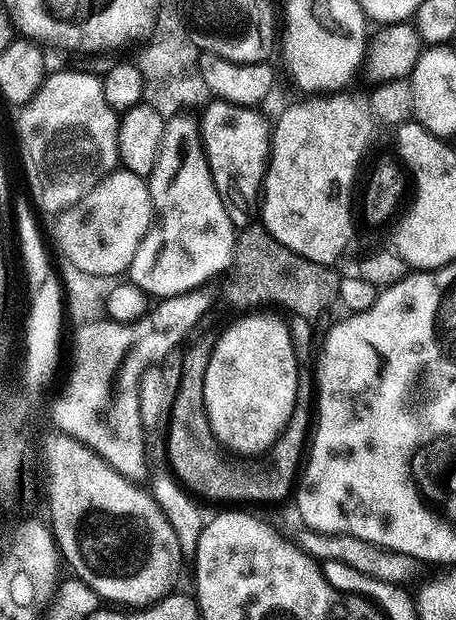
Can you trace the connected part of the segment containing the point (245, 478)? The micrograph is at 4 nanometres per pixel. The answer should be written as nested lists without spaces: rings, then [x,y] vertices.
[[[303,315],[294,316],[290,320],[292,331],[292,345],[295,347],[297,363],[297,385],[295,407],[291,411],[291,419],[285,425],[285,430],[278,437],[264,458],[265,465],[256,465],[254,458],[249,455],[234,455],[222,441],[213,433],[211,423],[207,419],[207,407],[203,399],[203,393],[181,393],[179,399],[175,398],[173,407],[167,418],[169,427],[169,462],[168,468],[174,477],[185,486],[190,494],[198,498],[206,497],[209,501],[233,501],[229,503],[241,503],[237,501],[281,501],[285,496],[292,494],[295,489],[295,482],[299,477],[299,466],[303,461],[303,454],[307,449],[307,442],[311,437],[311,410],[315,405],[315,341],[313,345],[312,322]]]

